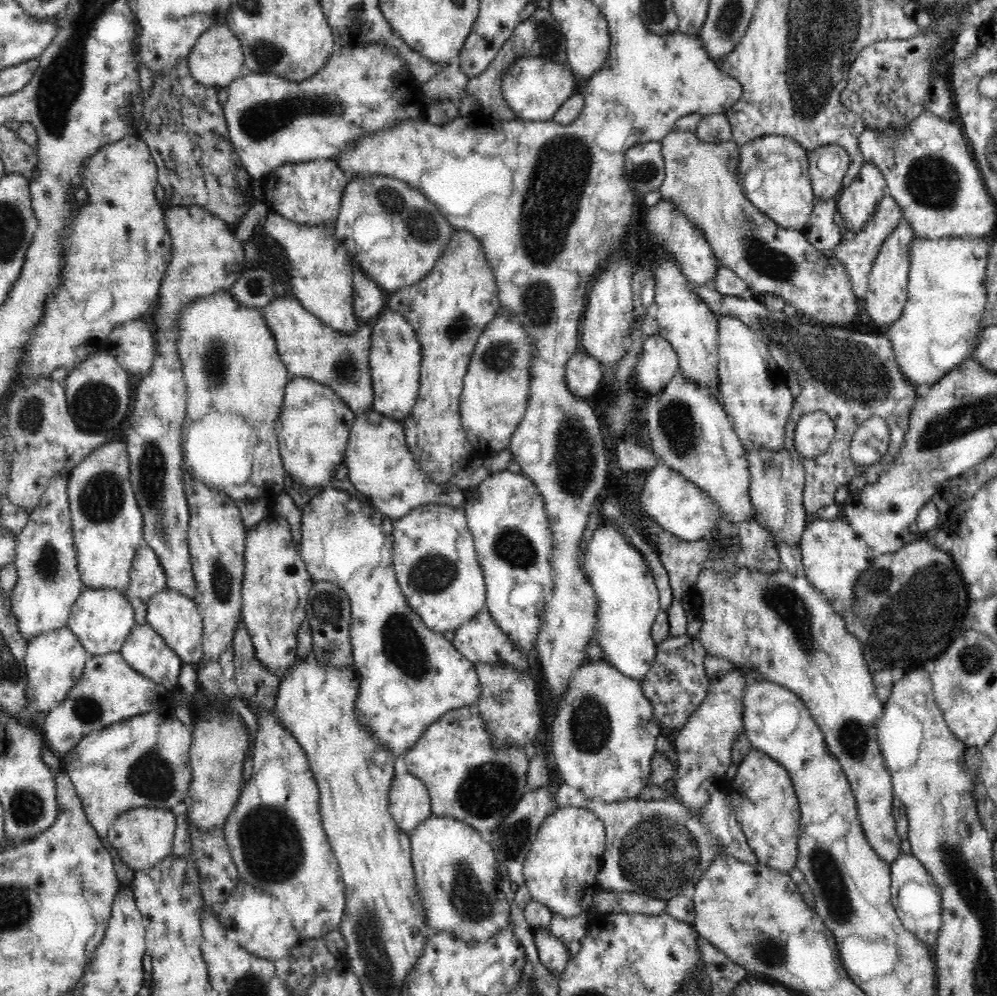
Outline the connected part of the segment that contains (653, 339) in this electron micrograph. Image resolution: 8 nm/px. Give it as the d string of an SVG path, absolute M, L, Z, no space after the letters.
M659 333L644 338L643 351L638 357L636 384L647 396L658 394L679 372L674 347Z

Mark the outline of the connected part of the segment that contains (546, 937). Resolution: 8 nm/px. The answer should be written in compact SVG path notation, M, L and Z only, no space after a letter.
M540 927L533 933L540 963L553 973L554 978L562 976L571 957L567 955L569 950L564 946L564 941L555 937L548 928Z

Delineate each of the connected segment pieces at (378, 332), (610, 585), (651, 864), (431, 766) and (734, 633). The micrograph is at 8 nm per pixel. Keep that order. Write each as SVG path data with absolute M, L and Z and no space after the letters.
M390 308L372 324L369 346L369 369L373 386L373 409L386 417L402 422L411 412L419 394L422 347L416 331L404 315Z
M604 521L594 531L592 539L588 542L586 556L583 559L583 569L593 586L597 600L596 619L598 622L596 622L593 638L604 652L601 660L617 668L624 676L641 681L654 664L657 644L652 639L651 630L656 616L661 612L659 590L648 563L640 551L632 546L618 530L617 526Z
M566 783L556 788L558 791L555 794L555 801L558 806L577 806L593 810L605 824L606 844L602 853L602 868L596 880L606 891L645 894L662 901L678 895L693 898L694 883L717 855L716 849L722 849L726 855L740 862L751 865L757 862L757 857L747 843L743 828L732 810L733 804L724 796L711 799L704 808L700 808L698 812L692 812L674 800L644 801L636 798L602 802L598 799L586 798L580 789L568 786Z
M474 704L449 710L430 723L404 754L407 770L427 787L433 816L453 816L489 837L527 789L525 750L495 748Z
M740 562L732 576L722 576L704 568L698 573L693 591L700 594L700 623L703 626L698 636L707 653L728 659L736 666L752 667L762 673L764 680L786 687L804 701L824 733L830 755L838 759L847 776L866 840L876 854L890 864L901 853L901 838L892 812L891 774L885 767L877 739L876 723L883 716L883 702L876 692L862 643L846 630L843 616L834 611L824 594L816 590L806 577L794 576L784 568L774 574L764 574L746 568Z

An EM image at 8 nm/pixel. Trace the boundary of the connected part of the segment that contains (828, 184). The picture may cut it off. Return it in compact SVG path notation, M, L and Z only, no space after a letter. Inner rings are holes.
M824 145L809 153L809 171L811 174L811 183L814 196L817 201L827 201L838 198L843 186L844 174L850 166L850 155L843 146ZM836 152L840 157L838 168L830 174L822 172L816 167L818 158L822 158L824 154L832 154Z

